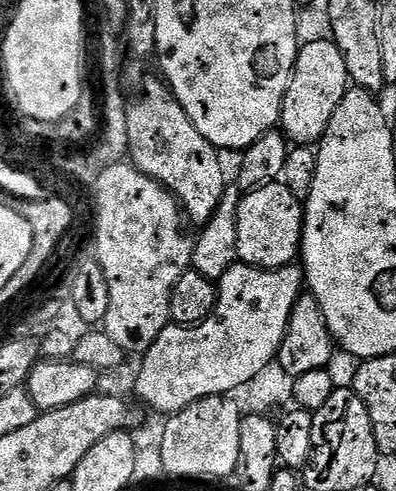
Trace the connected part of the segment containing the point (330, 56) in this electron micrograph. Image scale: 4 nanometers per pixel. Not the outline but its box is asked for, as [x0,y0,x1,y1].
[281,36,348,146]

